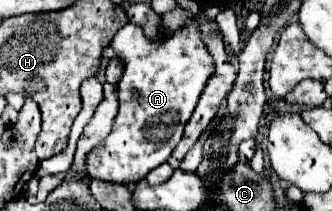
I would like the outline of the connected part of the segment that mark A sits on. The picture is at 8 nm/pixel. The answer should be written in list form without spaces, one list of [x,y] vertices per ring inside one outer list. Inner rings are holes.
[[[193,21],[161,39],[147,39],[139,25],[127,23],[117,31],[111,47],[125,63],[125,73],[117,85],[119,111],[113,119],[111,135],[87,155],[87,173],[105,183],[129,185],[145,179],[149,171],[163,165],[173,153],[213,73],[213,59]]]

